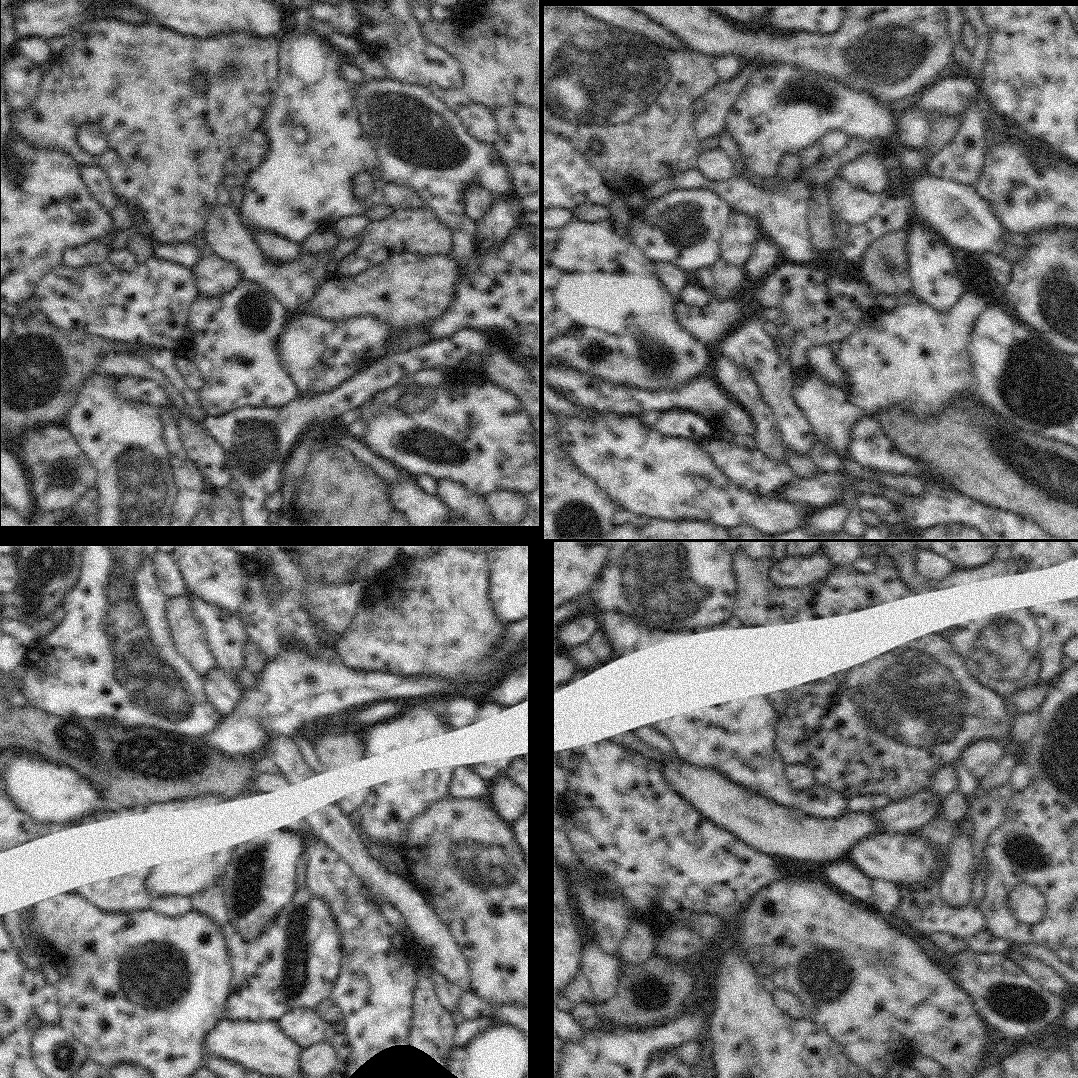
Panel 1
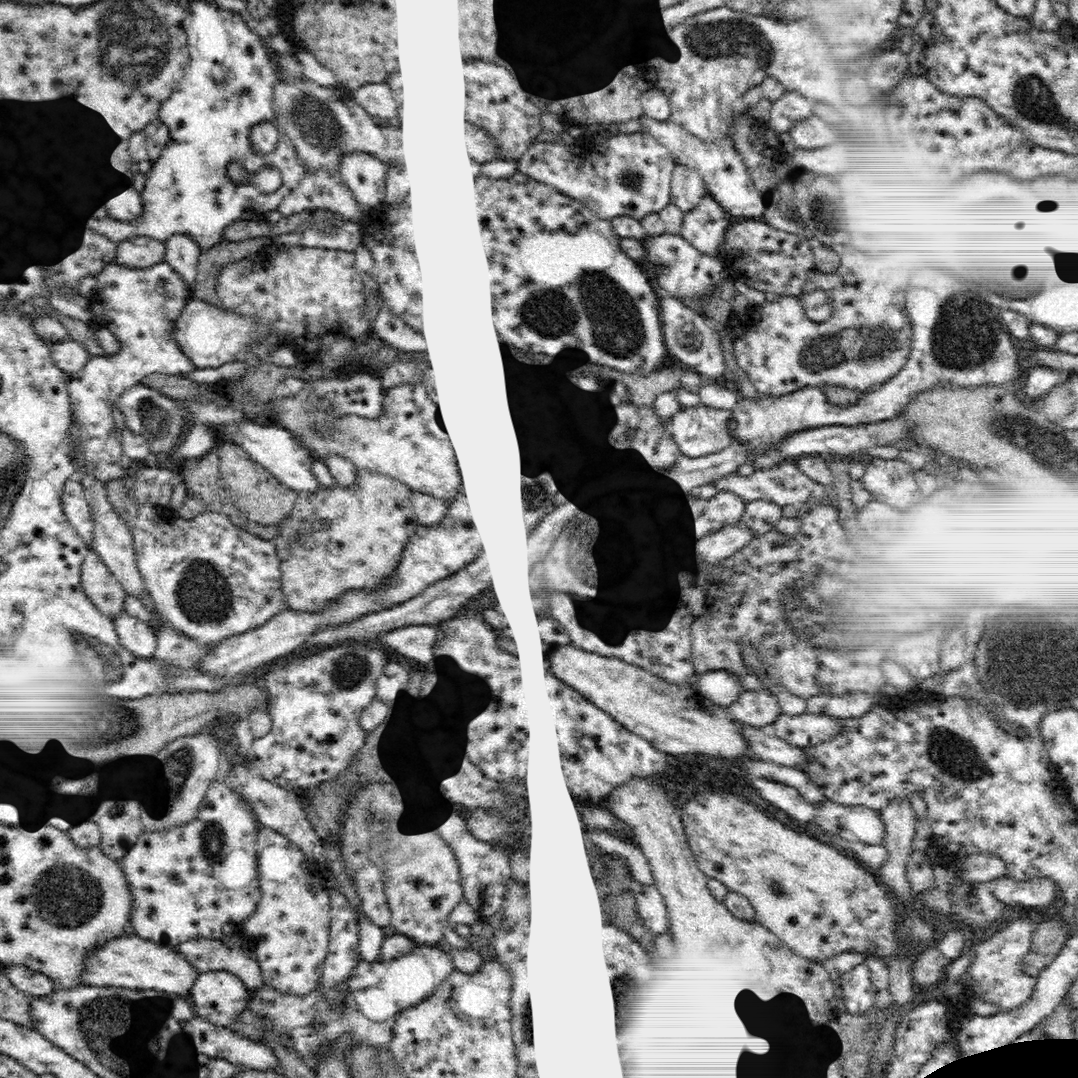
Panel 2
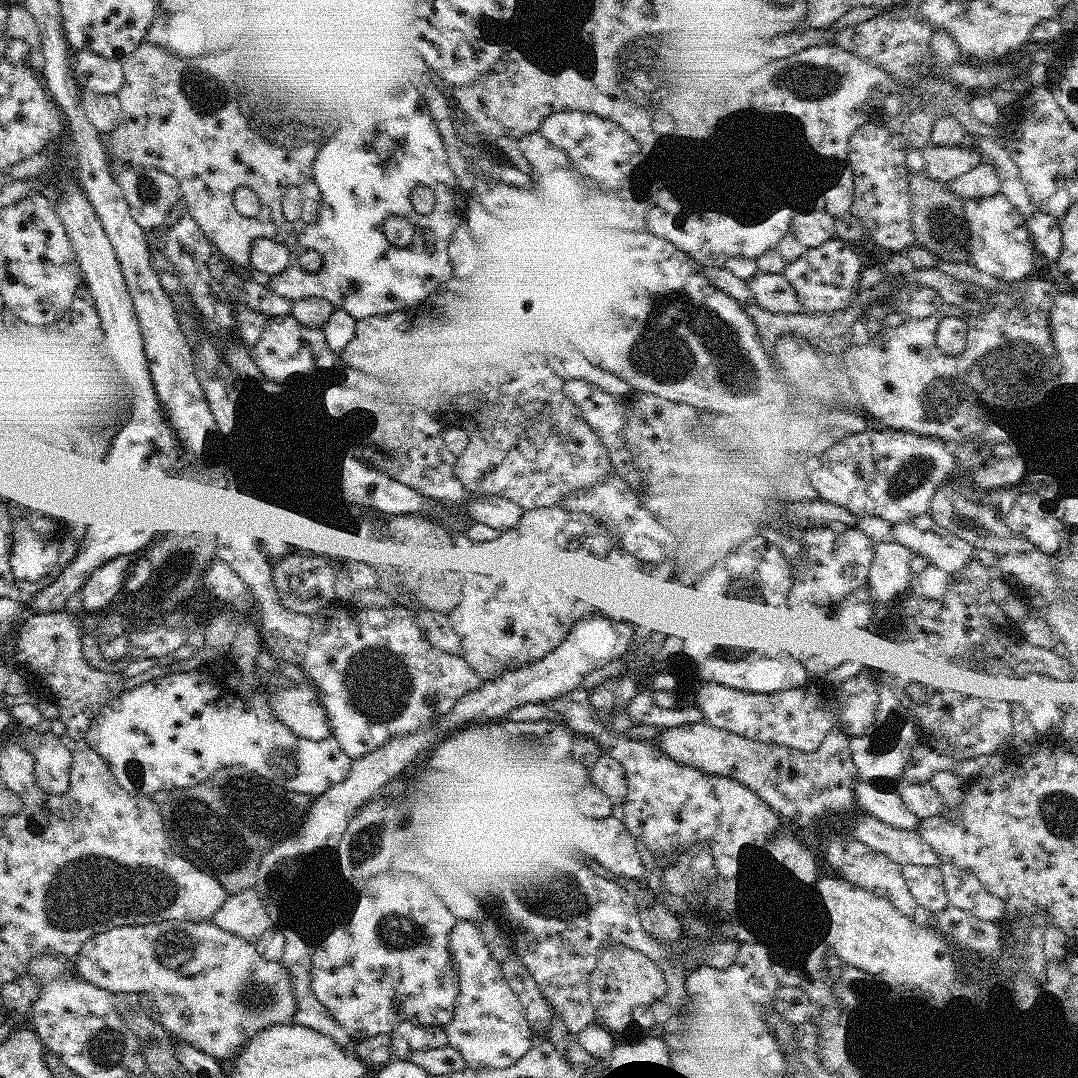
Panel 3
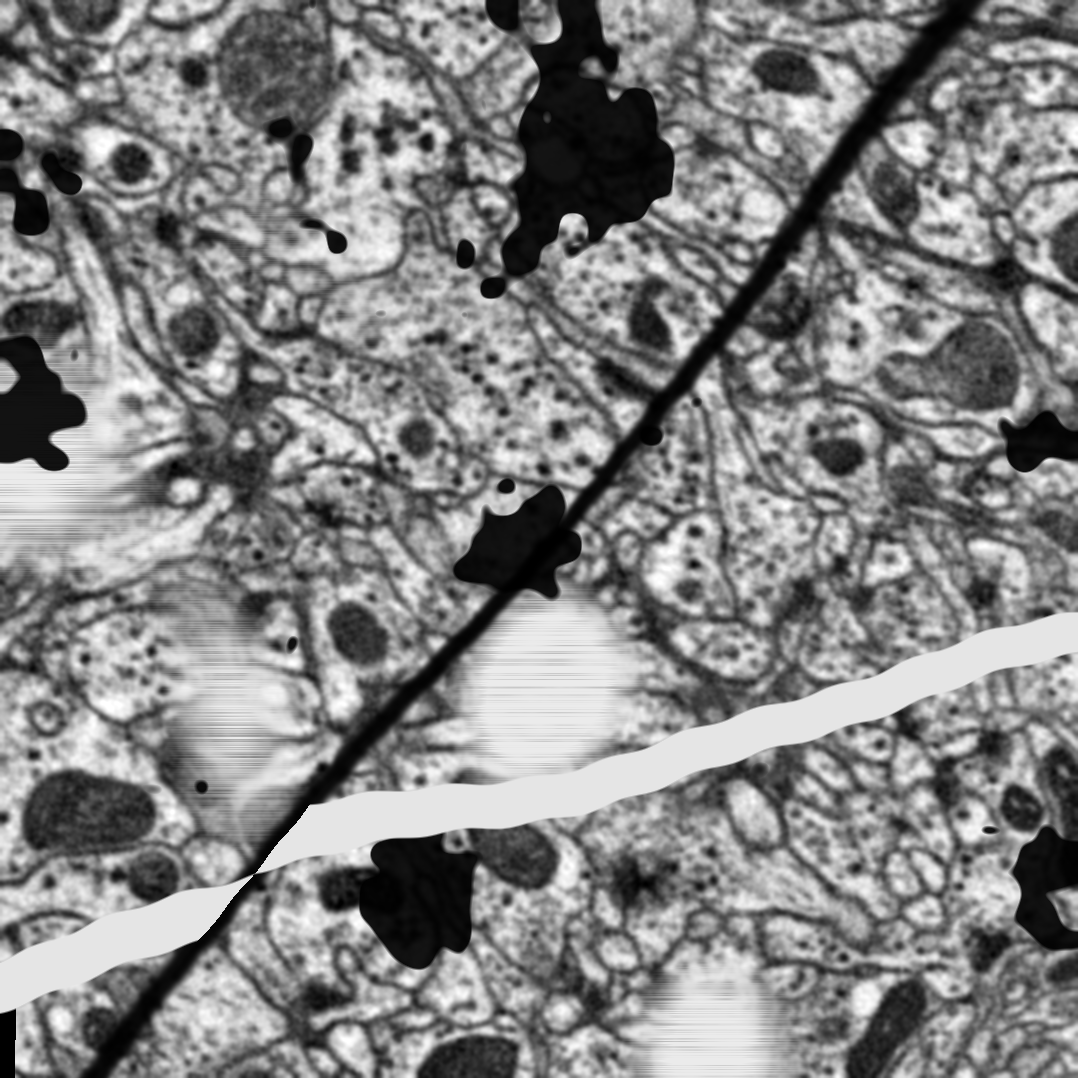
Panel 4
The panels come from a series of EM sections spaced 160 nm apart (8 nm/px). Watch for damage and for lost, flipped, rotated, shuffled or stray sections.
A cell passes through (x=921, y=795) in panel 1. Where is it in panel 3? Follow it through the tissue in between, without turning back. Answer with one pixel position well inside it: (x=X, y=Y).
(x=922, y=800)

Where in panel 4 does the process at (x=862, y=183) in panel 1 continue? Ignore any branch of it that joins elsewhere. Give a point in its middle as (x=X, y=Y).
(x=915, y=142)

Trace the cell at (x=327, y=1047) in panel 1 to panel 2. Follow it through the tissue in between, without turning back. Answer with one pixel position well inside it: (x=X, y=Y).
(x=219, y=998)

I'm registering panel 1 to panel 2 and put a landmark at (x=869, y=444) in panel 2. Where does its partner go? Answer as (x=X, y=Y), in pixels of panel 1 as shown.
(x=930, y=498)

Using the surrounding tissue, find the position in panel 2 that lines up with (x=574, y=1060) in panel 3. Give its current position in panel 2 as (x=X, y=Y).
(x=380, y=970)

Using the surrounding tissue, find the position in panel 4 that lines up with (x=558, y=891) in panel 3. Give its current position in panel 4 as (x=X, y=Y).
(x=520, y=853)

